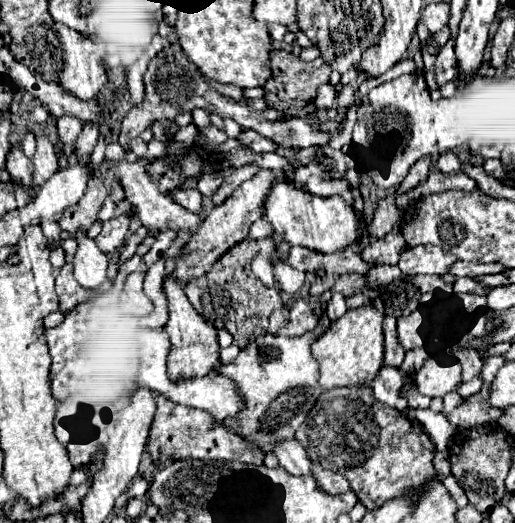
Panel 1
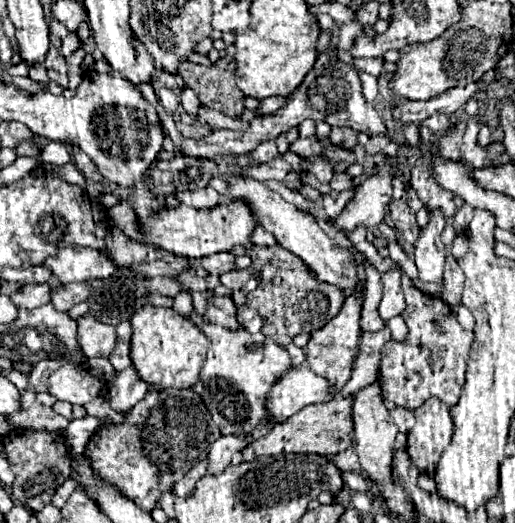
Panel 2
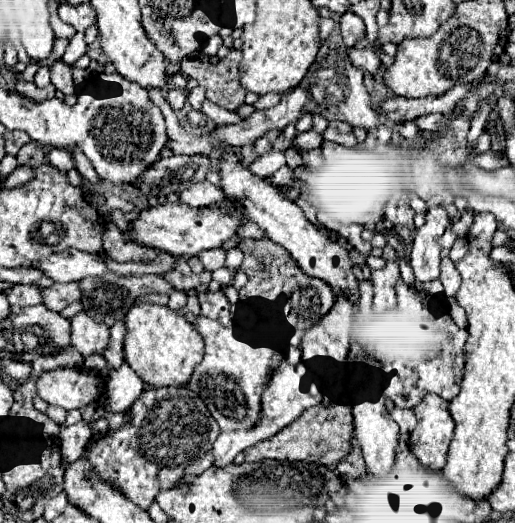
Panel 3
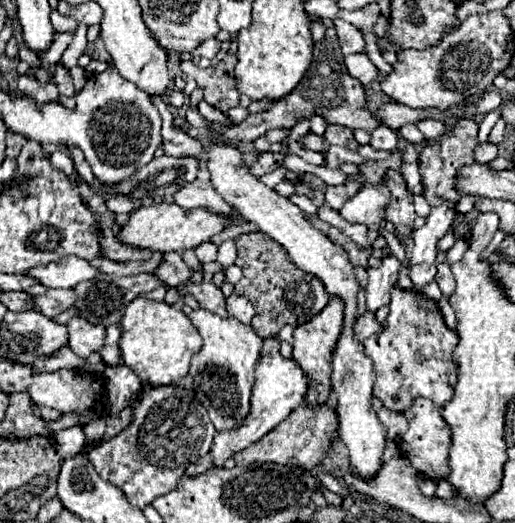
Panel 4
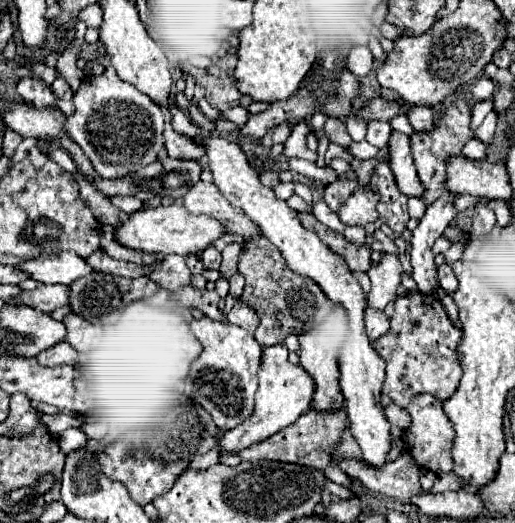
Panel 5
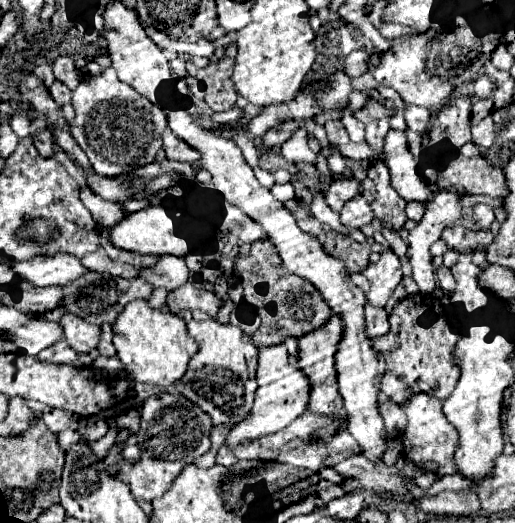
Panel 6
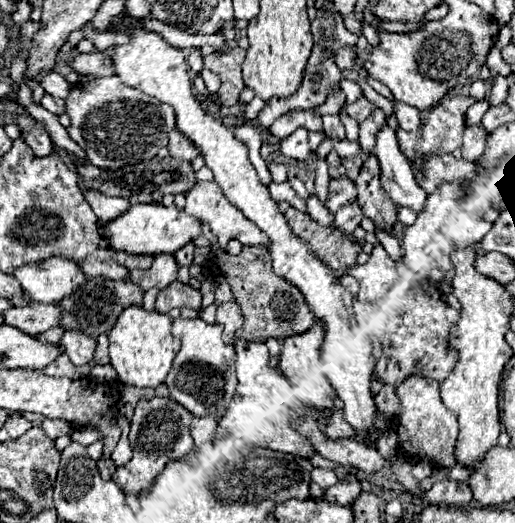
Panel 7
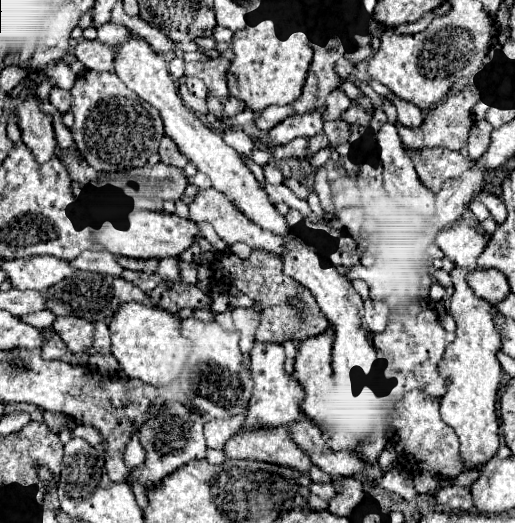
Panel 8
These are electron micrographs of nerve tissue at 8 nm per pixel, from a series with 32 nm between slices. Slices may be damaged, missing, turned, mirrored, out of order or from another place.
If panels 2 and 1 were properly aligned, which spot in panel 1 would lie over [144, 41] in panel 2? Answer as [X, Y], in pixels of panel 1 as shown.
[367, 40]

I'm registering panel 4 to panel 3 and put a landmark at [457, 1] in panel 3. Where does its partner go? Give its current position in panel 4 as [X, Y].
[464, 16]

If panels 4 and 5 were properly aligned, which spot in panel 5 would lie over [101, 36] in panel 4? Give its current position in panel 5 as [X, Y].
[99, 38]

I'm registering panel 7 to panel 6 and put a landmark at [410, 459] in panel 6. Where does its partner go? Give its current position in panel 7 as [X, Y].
[407, 448]

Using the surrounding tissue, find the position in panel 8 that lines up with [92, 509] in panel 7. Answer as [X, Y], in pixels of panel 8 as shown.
[100, 508]

